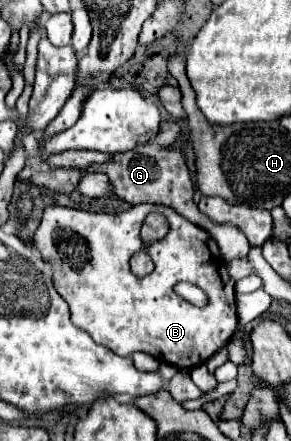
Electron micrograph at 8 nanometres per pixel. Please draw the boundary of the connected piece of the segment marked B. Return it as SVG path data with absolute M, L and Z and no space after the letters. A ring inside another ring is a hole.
M137 204L129 210L115 214L85 212L77 208L47 206L37 232L33 234L33 248L39 250L41 258L53 266L53 286L59 296L69 304L71 322L97 342L111 348L117 356L131 356L131 352L147 352L159 362L177 368L195 368L205 364L217 350L221 350L237 328L237 304L235 304L235 282L227 272L227 262L217 248L217 242L199 226L191 224L173 208L161 208L161 204ZM149 212L161 212L169 220L169 232L165 238L145 244L139 236L141 224ZM139 250L145 250L153 264L153 276L135 276L129 268L129 260ZM179 282L189 282L199 286L207 294L207 306L197 308L183 300L173 288Z

